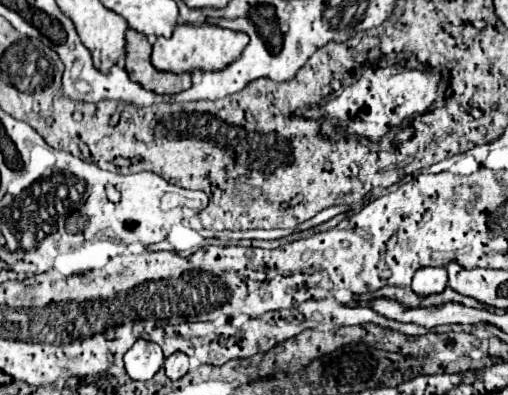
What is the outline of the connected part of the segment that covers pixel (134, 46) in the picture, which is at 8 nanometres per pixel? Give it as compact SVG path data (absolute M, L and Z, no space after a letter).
M132 28L126 30L126 70L130 78L156 94L176 94L192 86L192 74L168 74L156 70L150 62L152 44Z

